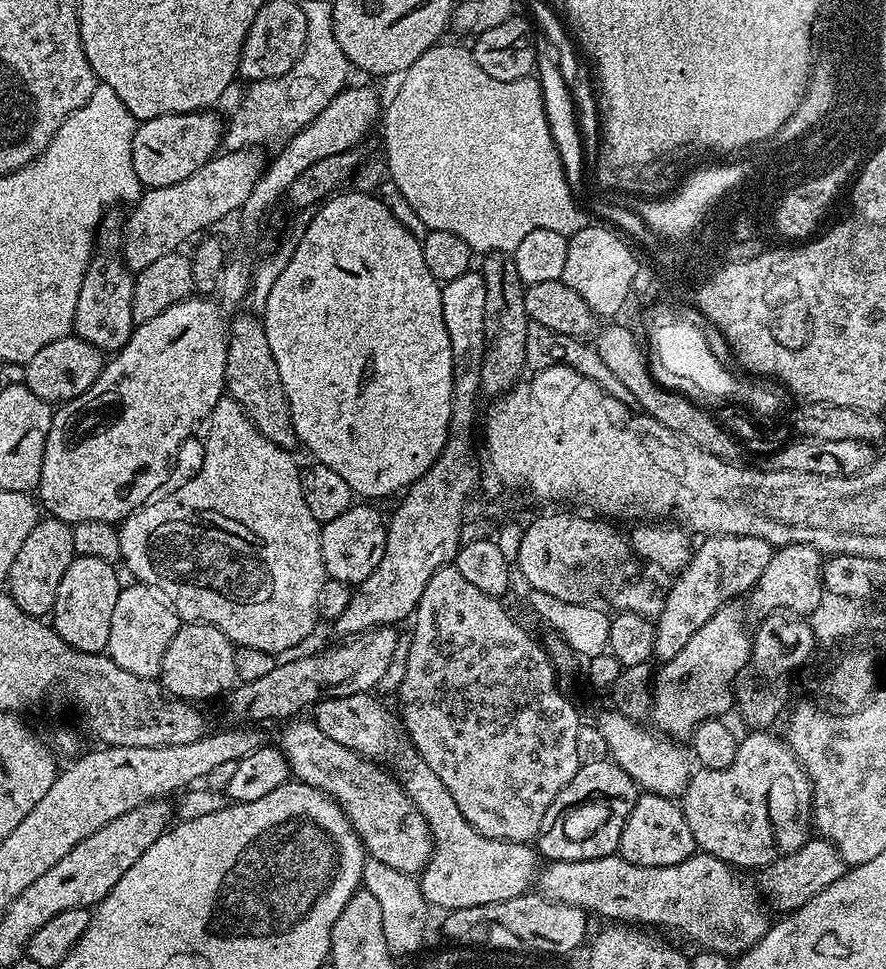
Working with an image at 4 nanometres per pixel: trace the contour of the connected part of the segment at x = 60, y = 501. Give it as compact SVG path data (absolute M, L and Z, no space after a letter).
M216 298L183 300L170 306L170 310L162 310L158 318L135 325L132 337L105 363L94 386L53 411L38 489L39 503L49 517L70 525L78 522L116 524L137 508L143 508L161 491L159 488L168 480L172 455L199 424L207 421L226 392L224 375L230 315L212 299Z

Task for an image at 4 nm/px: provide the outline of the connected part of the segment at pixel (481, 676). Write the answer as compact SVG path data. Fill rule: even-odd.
M454 566L440 568L426 582L426 590L422 590L422 598L418 602L414 613L416 625L412 628L412 641L408 644L408 657L404 660L404 677L400 680L400 708L402 728L410 739L411 747L423 758L426 766L442 778L442 786L450 790L458 810L462 810L462 816L478 834L486 834L486 838L495 840L509 840L515 844L527 844L535 841L540 834L542 818L546 818L546 810L550 810L550 802L558 798L558 794L574 778L582 763L580 757L580 716L576 708L556 689L558 685L558 673L552 667L551 661L545 652L543 643L535 644L528 637L528 632L500 605L501 601L494 596L487 596L478 590L468 579L462 578L462 574Z

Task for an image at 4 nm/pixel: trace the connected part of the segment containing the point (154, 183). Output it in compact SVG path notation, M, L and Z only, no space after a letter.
M215 111L159 116L143 121L137 127L132 143L134 170L145 189L170 186L174 182L182 182L182 178L190 178L198 166L217 155L221 144L222 120Z

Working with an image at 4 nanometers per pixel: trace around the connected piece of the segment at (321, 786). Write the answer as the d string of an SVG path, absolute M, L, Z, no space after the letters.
M296 718L283 725L284 733L280 736L278 747L288 759L289 773L299 783L306 786L314 786L319 792L324 792L330 799L339 804L340 809L352 823L352 828L360 836L360 843L369 857L378 862L386 862L386 866L394 866L394 870L404 872L407 876L415 877L423 872L427 866L432 851L432 831L426 822L426 818L414 806L414 802L406 795L403 787L395 775L383 772L383 767L377 766L365 756L359 756L354 750L350 750L340 743L334 742L327 734L322 734L318 726L311 719Z

